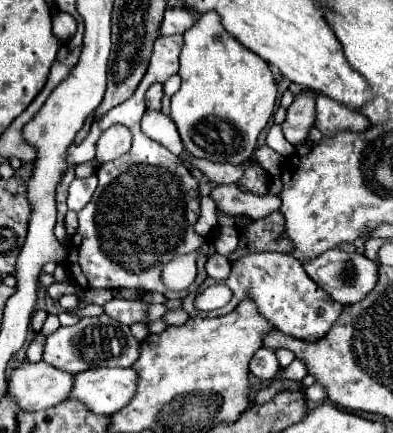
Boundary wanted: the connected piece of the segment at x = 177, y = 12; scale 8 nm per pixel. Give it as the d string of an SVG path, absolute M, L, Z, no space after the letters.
M169 6L165 12L165 20L161 24L161 36L183 34L193 24L193 14L185 6Z

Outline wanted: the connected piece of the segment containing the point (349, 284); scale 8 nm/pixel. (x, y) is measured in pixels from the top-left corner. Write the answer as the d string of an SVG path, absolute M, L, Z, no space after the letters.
M333 248L333 250L323 252L315 260L309 260L307 264L303 264L303 268L309 274L309 278L319 288L323 288L333 300L337 300L341 306L357 304L377 284L377 262L369 260L363 254L357 254L357 252L355 254L349 254L349 252L343 252L339 248Z

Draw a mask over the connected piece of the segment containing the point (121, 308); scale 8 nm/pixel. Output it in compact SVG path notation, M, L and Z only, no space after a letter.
M113 298L105 306L105 314L111 318L119 320L121 324L135 324L135 322L147 322L147 312L149 312L149 302L145 300L123 300L123 298Z

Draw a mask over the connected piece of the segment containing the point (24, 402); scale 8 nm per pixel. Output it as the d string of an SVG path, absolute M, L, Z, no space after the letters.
M23 360L9 378L9 392L23 410L35 412L63 402L71 394L73 382L75 376L57 370L43 360L35 364Z

